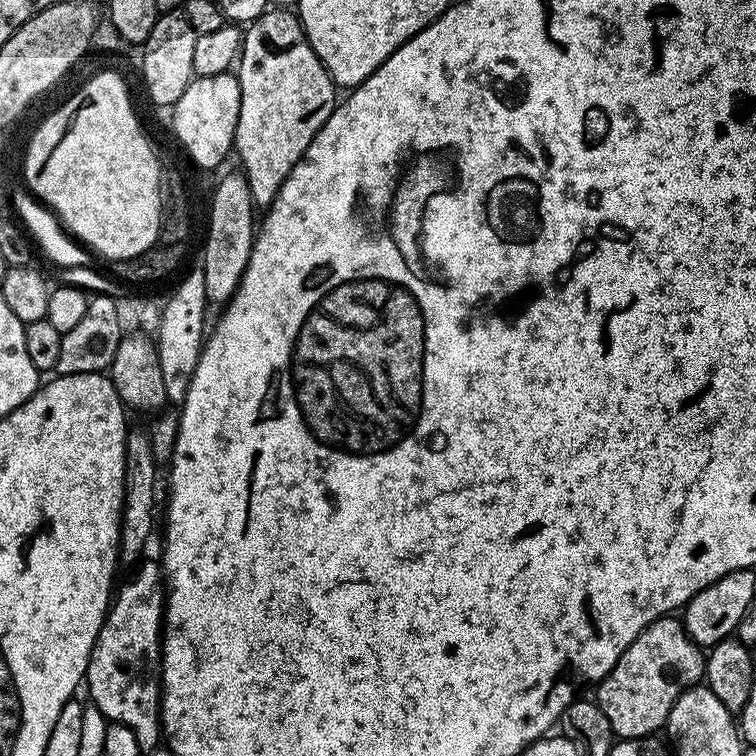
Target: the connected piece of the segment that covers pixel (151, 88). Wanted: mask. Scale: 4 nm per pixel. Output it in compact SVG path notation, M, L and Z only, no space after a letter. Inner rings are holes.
M173 10L157 15L154 30L150 30L150 38L143 42L144 57L140 60L140 72L144 75L144 88L148 91L149 98L154 103L161 104L164 110L171 109L178 102L178 98L186 94L186 86L190 86L196 76L194 42L197 35L183 11Z

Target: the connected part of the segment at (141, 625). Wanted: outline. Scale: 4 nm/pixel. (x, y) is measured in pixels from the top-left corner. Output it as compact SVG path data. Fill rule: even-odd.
M147 560L135 565L136 573L121 586L117 596L115 593L86 662L86 685L92 695L89 696L91 703L100 707L109 722L130 726L144 754L162 744L160 654L166 603L166 577L161 565Z

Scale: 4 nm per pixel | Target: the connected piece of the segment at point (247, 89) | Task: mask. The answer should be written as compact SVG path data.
M275 6L269 7L268 11L247 25L234 75L240 84L240 109L234 152L235 155L240 155L239 167L249 182L254 204L267 206L274 202L282 182L286 182L290 170L294 170L299 160L304 159L304 151L335 110L338 85L332 81L330 74L314 54L299 15L295 11Z

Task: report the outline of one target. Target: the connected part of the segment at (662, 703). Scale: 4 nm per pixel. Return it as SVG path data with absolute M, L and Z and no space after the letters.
M669 614L660 620L654 621L618 658L618 662L599 681L594 699L599 704L602 714L610 718L610 726L617 737L625 740L639 740L651 737L665 727L668 723L668 715L674 706L674 702L687 688L697 687L704 680L705 653L699 644L694 643L684 629L683 623L675 615Z

